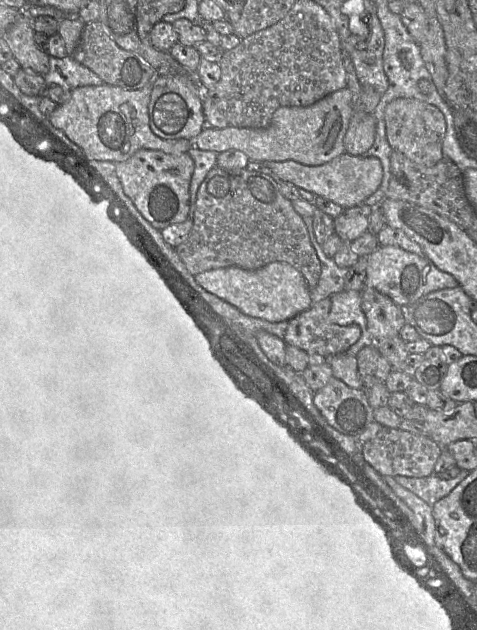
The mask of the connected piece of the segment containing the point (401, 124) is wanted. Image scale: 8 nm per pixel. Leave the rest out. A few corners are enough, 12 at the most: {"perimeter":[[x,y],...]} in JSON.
{"perimeter":[[415,98],[385,109],[394,151],[428,167],[442,157],[446,120]]}

